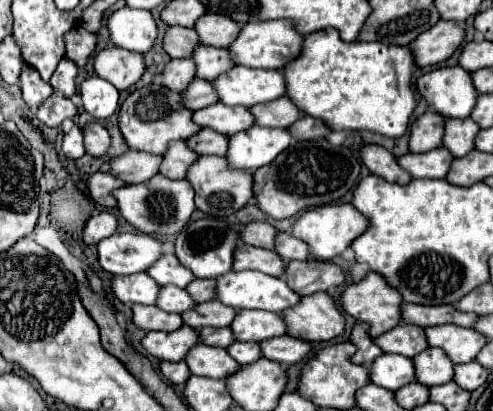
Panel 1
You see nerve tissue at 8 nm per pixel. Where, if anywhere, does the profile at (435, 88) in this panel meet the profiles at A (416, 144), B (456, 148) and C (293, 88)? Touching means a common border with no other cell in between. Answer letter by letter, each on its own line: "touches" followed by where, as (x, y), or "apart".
A: touches (438, 112)
B: touches (458, 117)
C: touches (415, 89)

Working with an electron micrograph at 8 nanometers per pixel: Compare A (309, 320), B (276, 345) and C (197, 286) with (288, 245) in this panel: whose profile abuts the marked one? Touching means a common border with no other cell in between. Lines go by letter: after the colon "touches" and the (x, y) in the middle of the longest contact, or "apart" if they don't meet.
A: apart
B: apart
C: apart

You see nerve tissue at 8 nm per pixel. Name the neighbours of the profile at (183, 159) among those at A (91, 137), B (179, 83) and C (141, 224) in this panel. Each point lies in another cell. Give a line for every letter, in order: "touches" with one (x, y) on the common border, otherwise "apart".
A: apart
B: apart
C: touches (170, 178)

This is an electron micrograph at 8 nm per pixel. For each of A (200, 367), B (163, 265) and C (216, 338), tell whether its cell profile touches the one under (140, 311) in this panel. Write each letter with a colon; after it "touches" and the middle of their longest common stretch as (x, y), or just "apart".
A: apart
B: apart
C: apart

